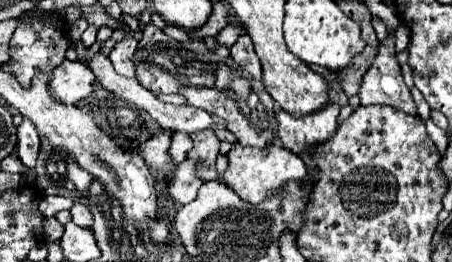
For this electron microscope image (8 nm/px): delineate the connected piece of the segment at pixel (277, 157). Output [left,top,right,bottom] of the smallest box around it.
[222,144,306,204]

